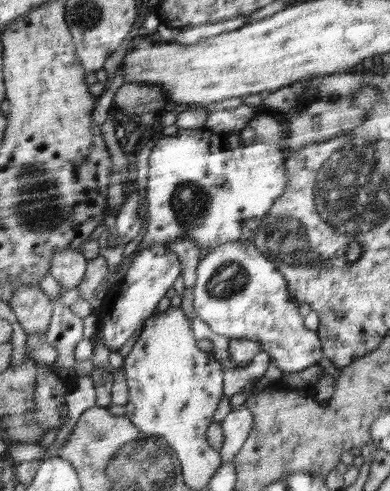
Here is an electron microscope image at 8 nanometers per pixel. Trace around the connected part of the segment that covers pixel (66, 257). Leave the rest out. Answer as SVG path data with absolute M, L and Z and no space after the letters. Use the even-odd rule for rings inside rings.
M71 247L54 254L50 264L50 274L65 289L75 288L85 274L87 260L82 252Z

